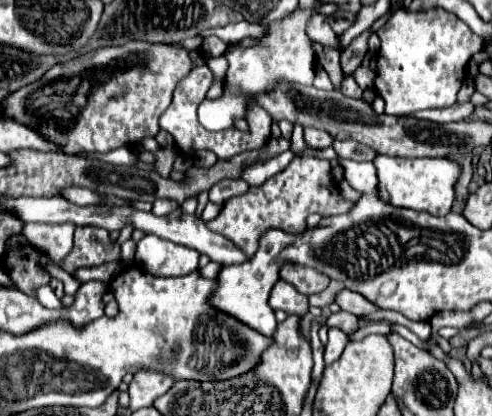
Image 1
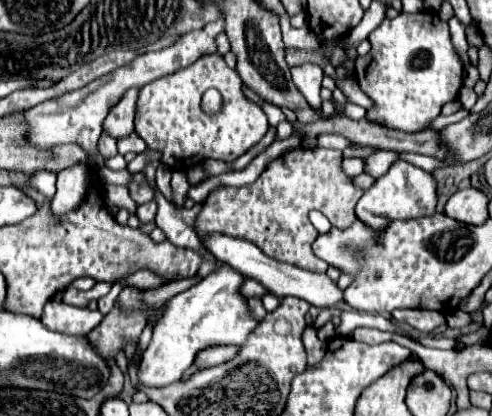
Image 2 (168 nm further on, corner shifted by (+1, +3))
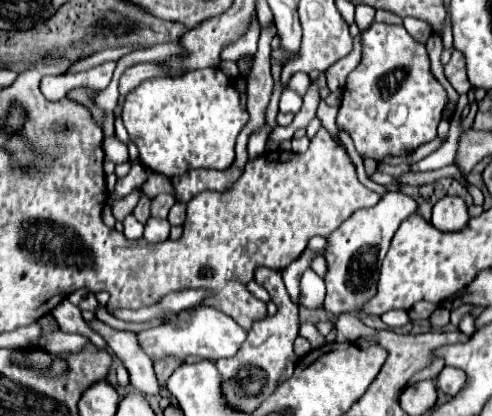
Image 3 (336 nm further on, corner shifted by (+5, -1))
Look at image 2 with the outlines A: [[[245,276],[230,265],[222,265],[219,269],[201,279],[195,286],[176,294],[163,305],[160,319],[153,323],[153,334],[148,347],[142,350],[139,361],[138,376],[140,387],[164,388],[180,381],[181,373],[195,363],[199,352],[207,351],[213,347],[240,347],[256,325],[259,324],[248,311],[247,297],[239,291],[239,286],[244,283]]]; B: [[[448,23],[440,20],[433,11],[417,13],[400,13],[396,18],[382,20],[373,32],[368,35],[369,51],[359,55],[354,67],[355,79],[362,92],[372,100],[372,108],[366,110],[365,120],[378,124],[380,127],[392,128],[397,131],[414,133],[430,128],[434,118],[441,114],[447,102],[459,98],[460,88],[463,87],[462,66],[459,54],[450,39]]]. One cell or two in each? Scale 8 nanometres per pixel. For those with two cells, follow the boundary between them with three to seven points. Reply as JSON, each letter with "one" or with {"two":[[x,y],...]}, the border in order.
{"A":"one","B":"one"}

